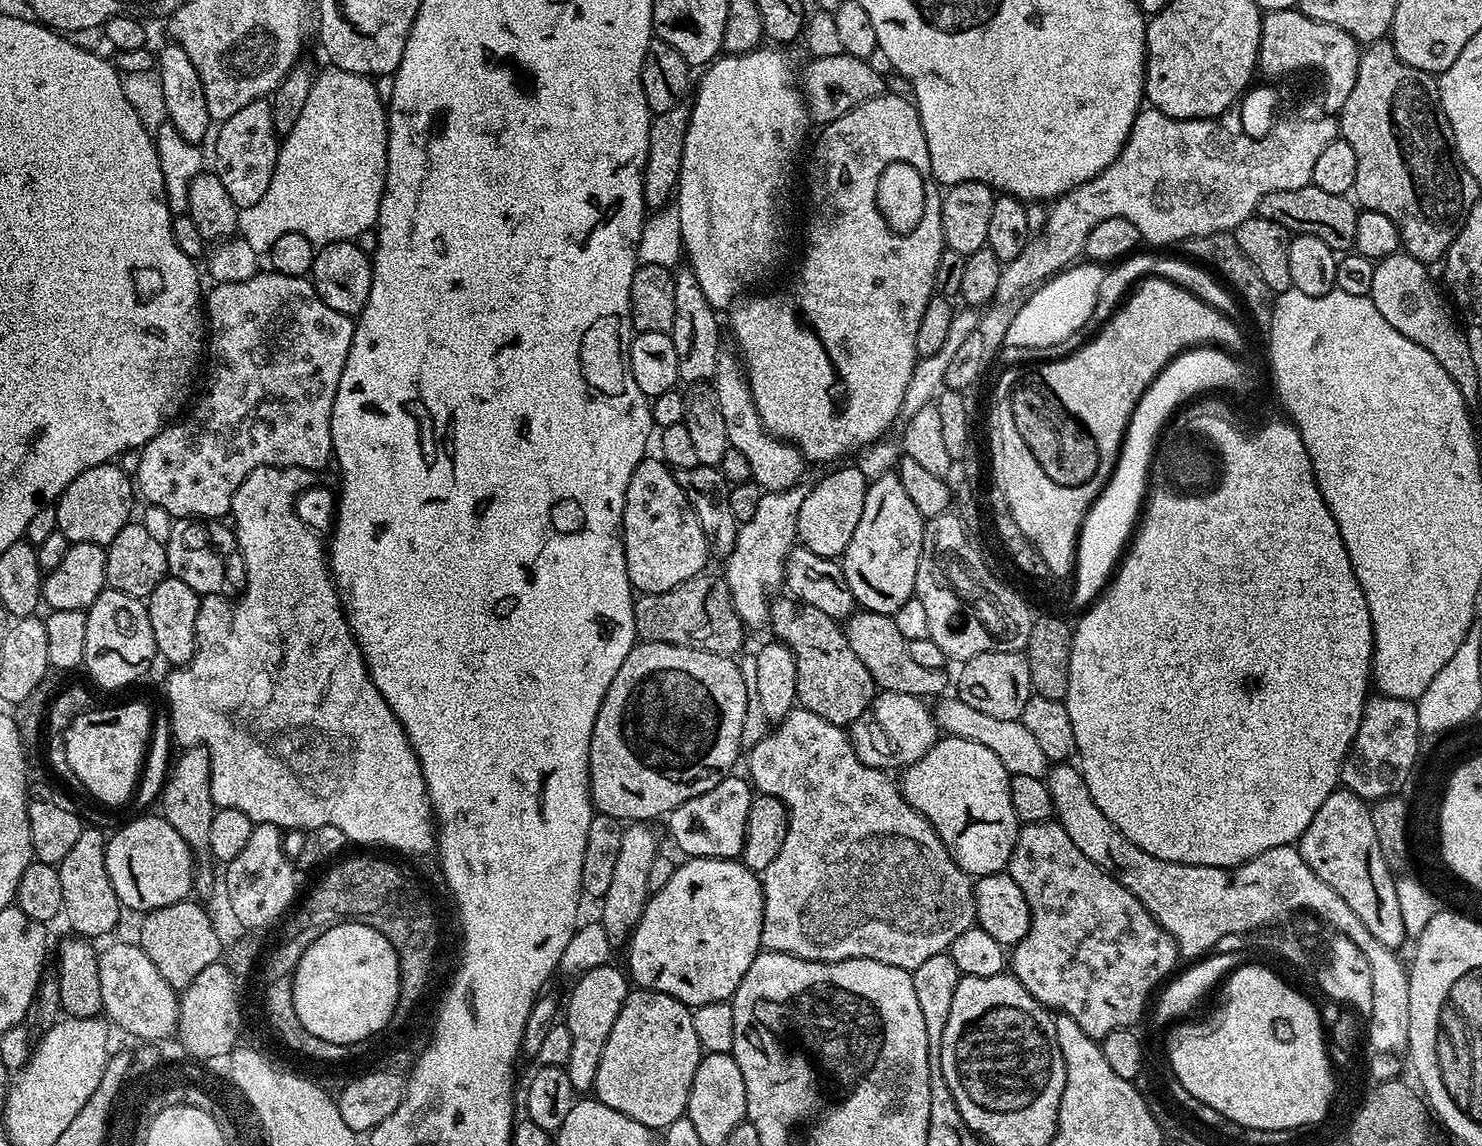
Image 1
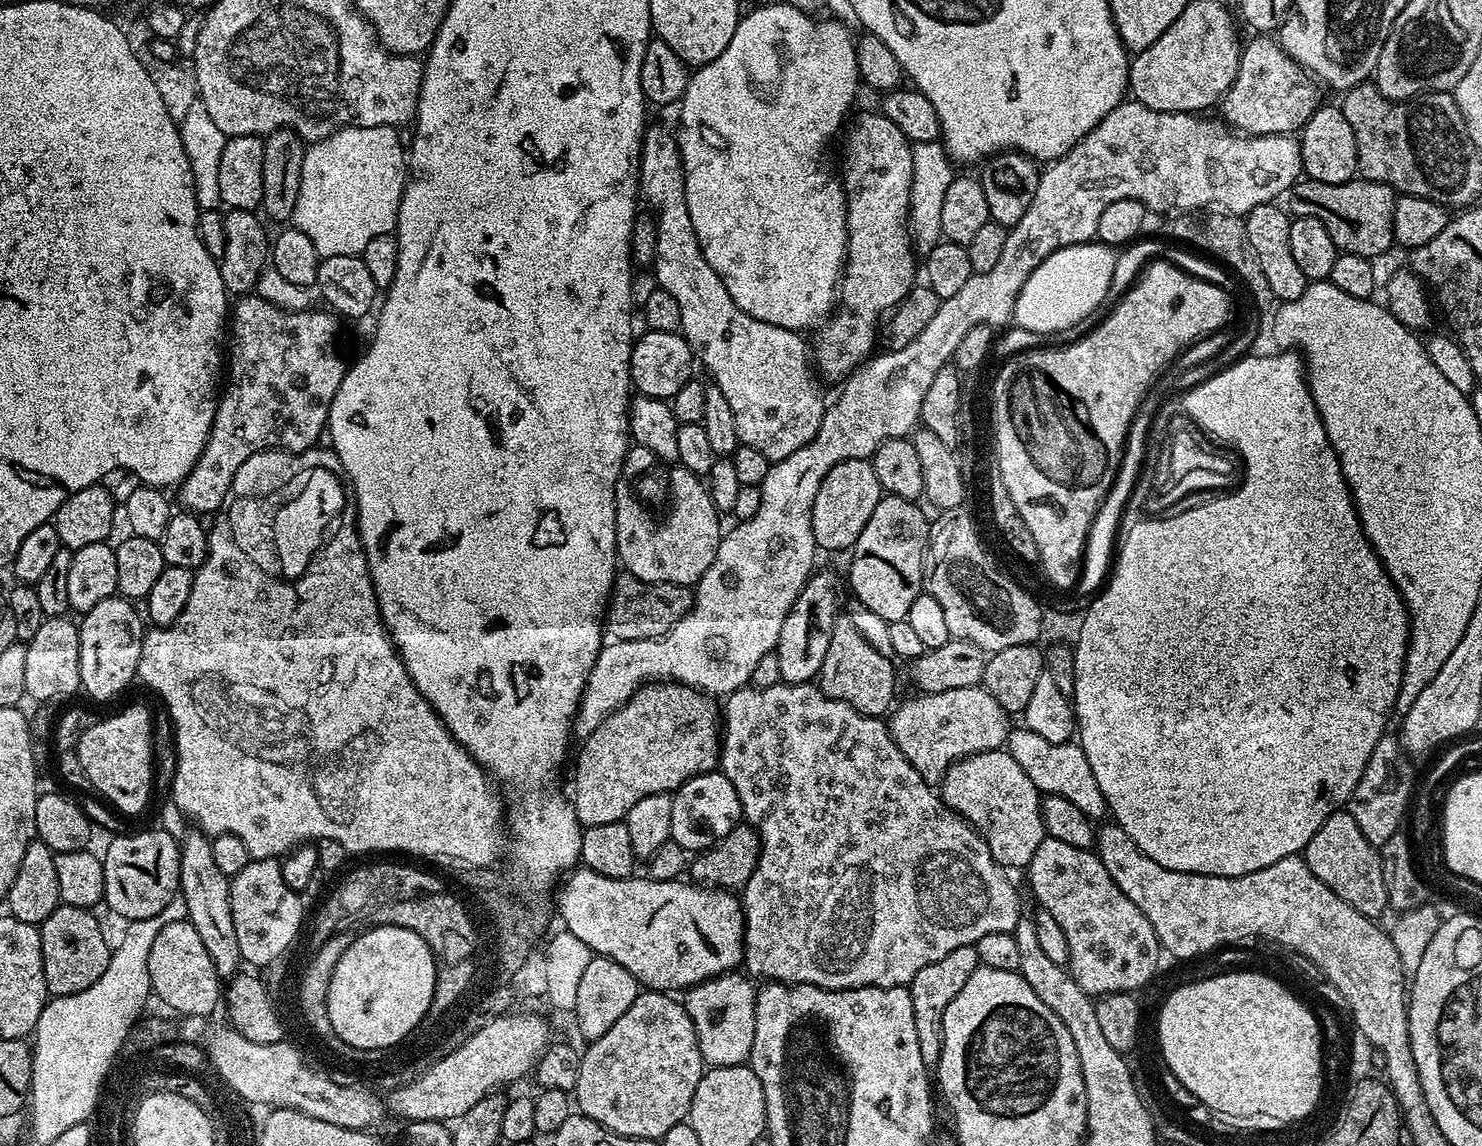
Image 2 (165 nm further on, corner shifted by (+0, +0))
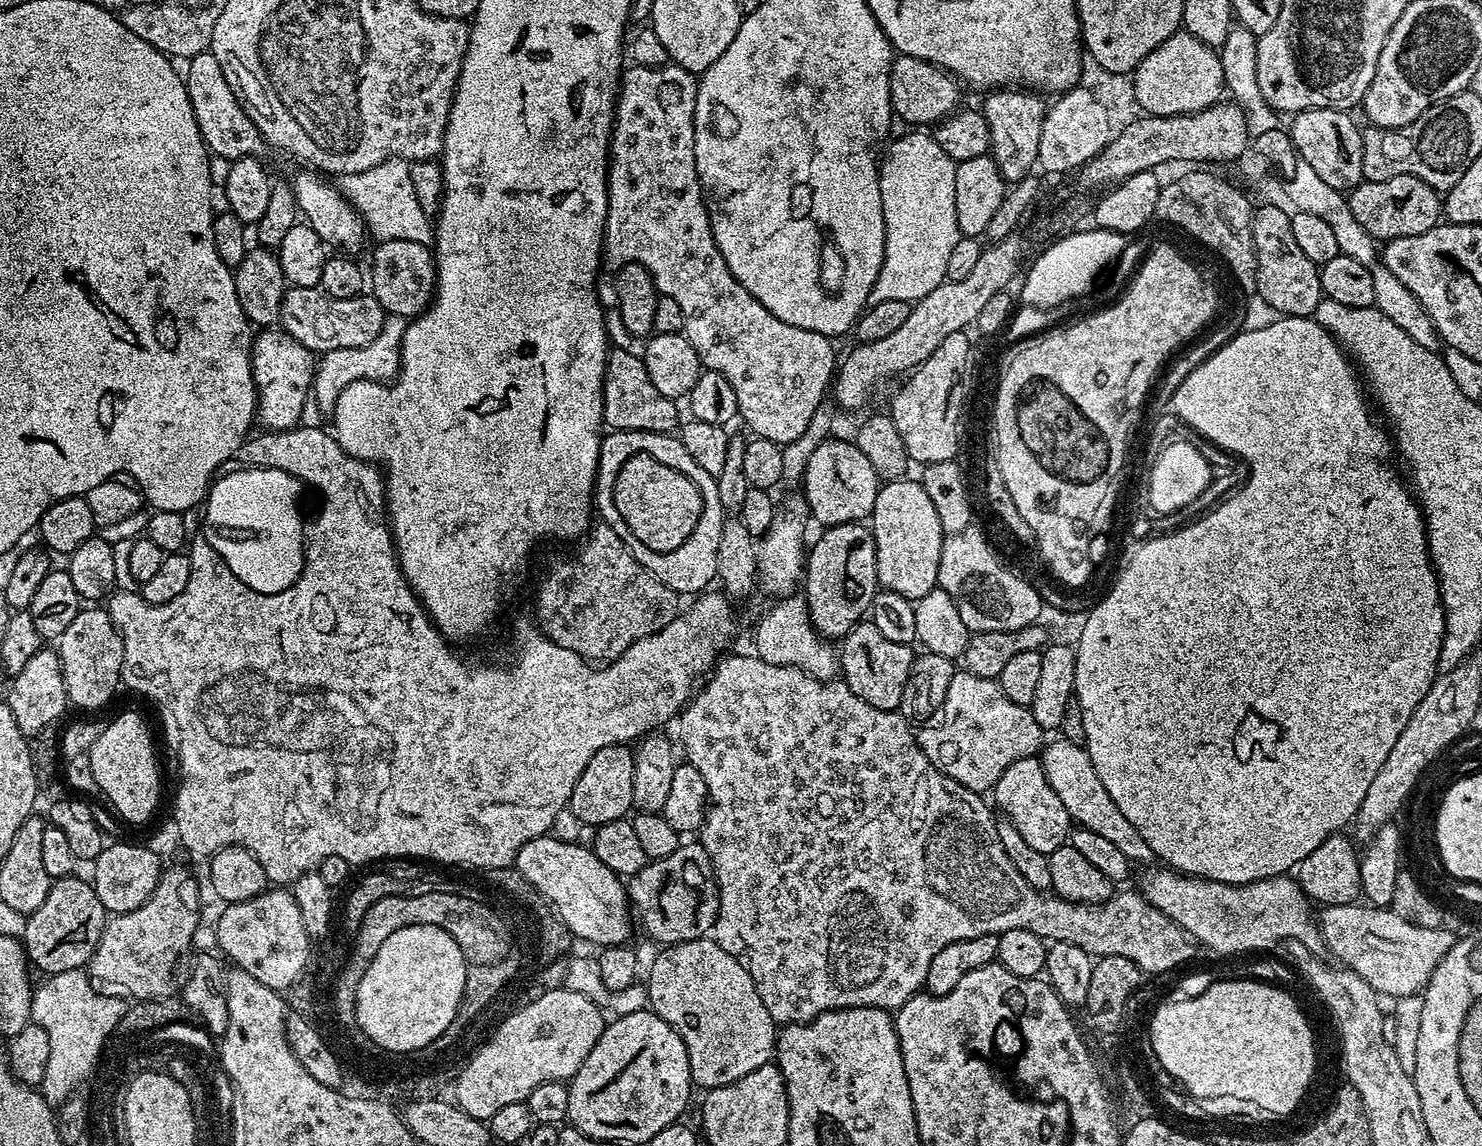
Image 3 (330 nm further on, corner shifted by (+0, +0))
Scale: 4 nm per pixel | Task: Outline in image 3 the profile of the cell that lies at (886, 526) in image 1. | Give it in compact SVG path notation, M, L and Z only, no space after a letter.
M908 479L881 483L870 517L870 527L872 537L876 539L876 579L879 587L915 602L937 587L938 562L942 558L946 534L923 483L919 479Z

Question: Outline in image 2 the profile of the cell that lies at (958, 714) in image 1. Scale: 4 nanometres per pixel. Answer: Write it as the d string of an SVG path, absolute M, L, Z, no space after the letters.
M1017 726L1008 733L1006 751L1012 755L1014 762L1018 762L1018 766L1022 766L1022 770L1026 770L1030 782L1034 782L1040 793L1067 798L1069 802L1074 802L1074 806L1081 808L1093 822L1105 819L1108 804L1102 798L1102 790L1098 790L1094 770L1090 770L1090 762L1086 762L1086 754L1081 750L1079 743L1046 742L1046 738L1041 738L1028 728Z

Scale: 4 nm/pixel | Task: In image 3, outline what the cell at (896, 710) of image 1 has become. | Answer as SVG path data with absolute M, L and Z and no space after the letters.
M956 670L939 712L916 732L922 754L944 776L981 794L993 791L1006 766L1018 758L1036 756L1046 743L1046 732L1034 722L1031 707L1023 708L1002 694L999 683Z

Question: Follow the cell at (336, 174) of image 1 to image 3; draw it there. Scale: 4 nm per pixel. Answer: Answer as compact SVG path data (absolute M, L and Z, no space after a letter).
M384 160L365 172L341 175L338 181L340 192L352 203L364 227L373 241L390 239L418 242L431 245L434 240L434 224L429 213L424 212L414 194L414 185L410 180L409 161Z

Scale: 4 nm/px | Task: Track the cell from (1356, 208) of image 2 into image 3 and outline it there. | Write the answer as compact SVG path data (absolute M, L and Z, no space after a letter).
M1398 174L1394 178L1386 178L1382 182L1364 180L1359 186L1347 193L1350 210L1354 210L1354 218L1362 222L1362 230L1371 234L1377 242L1387 242L1394 238L1406 238L1414 234L1426 234L1426 230L1435 228L1442 220L1442 196L1422 178L1410 174Z

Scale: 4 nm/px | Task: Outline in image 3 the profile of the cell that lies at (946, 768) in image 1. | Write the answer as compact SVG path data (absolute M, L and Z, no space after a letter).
M1036 756L1018 758L1018 762L1006 766L1002 778L998 778L996 783L995 796L995 807L1004 811L1001 812L1003 819L1009 820L1018 830L1018 834L1022 834L1022 838L1026 838L1026 842L1034 846L1034 850L1048 856L1063 844L1069 843L1074 821L1070 814L1066 814L1066 806L1062 806L1054 786L1046 782L1044 768Z

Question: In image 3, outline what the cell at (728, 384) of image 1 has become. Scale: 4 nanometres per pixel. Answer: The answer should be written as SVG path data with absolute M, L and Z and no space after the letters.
M671 62L660 68L623 69L616 93L616 118L608 150L608 213L604 227L603 263L609 269L624 264L641 264L652 275L656 291L674 298L684 315L683 335L698 354L707 371L722 374L734 386L739 419L744 420L753 437L786 445L801 437L814 410L829 395L838 367L833 341L814 330L802 330L782 322L728 272L726 258L714 242L708 206L700 191L698 170L694 166L694 106L697 77Z

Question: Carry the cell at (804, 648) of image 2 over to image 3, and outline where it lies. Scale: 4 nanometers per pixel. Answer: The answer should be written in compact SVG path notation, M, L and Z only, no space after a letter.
M867 523L839 524L824 528L816 545L806 552L806 571L802 577L802 595L808 605L812 626L821 637L843 638L852 627L869 615L878 591L876 579L876 539Z

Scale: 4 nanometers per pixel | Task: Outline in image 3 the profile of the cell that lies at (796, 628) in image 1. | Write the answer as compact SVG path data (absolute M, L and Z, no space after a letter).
M870 622L854 625L843 637L842 644L844 649L841 647L838 652L838 668L843 683L851 692L858 694L862 702L870 702L870 706L878 710L897 711L906 680L910 677L913 649L902 642L890 642L890 638L886 638L886 634L882 634L882 630Z

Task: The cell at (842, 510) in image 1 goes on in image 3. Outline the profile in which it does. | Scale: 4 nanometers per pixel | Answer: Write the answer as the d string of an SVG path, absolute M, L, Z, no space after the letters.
M836 439L824 440L822 446L810 454L810 462L806 462L802 477L802 495L808 503L811 519L815 523L817 520L824 528L867 521L874 510L882 483L880 476L874 474L874 466L870 466L866 454L858 450L855 442Z

